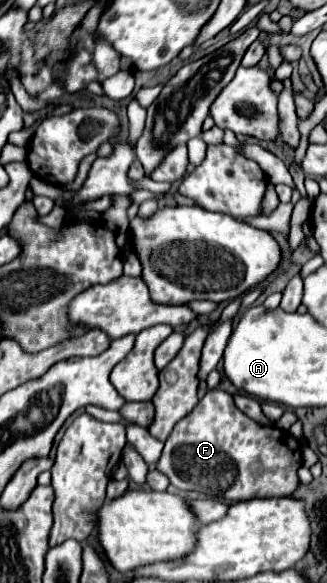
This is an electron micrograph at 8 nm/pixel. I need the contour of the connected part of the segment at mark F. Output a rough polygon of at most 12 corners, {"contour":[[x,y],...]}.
{"contour":[[210,389],[158,469],[180,491],[286,497],[300,441]]}

